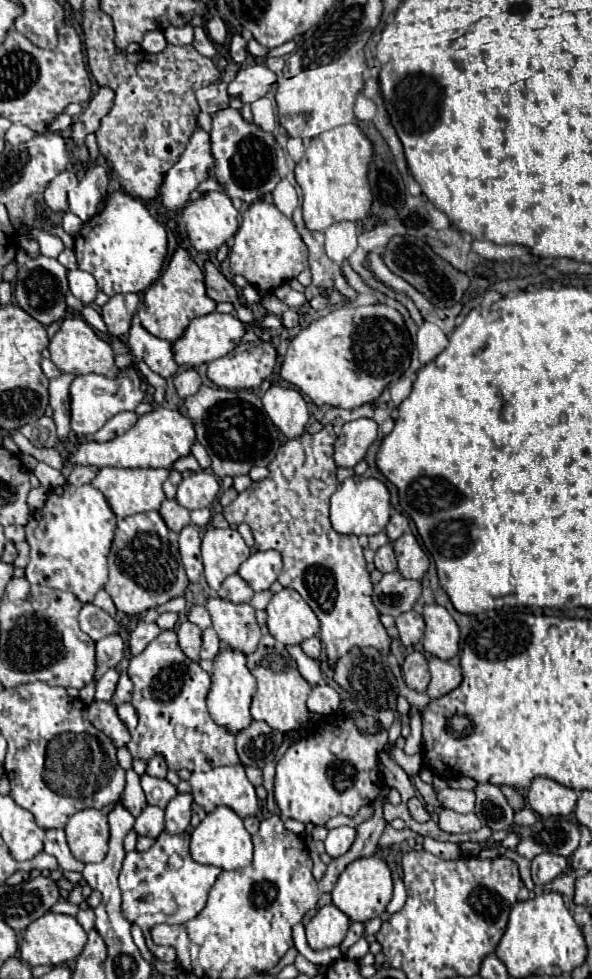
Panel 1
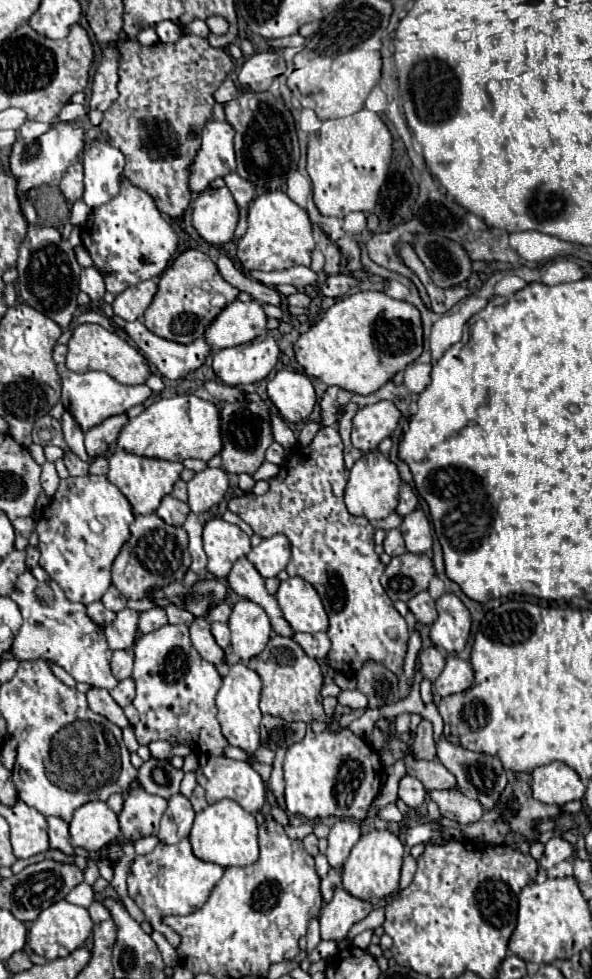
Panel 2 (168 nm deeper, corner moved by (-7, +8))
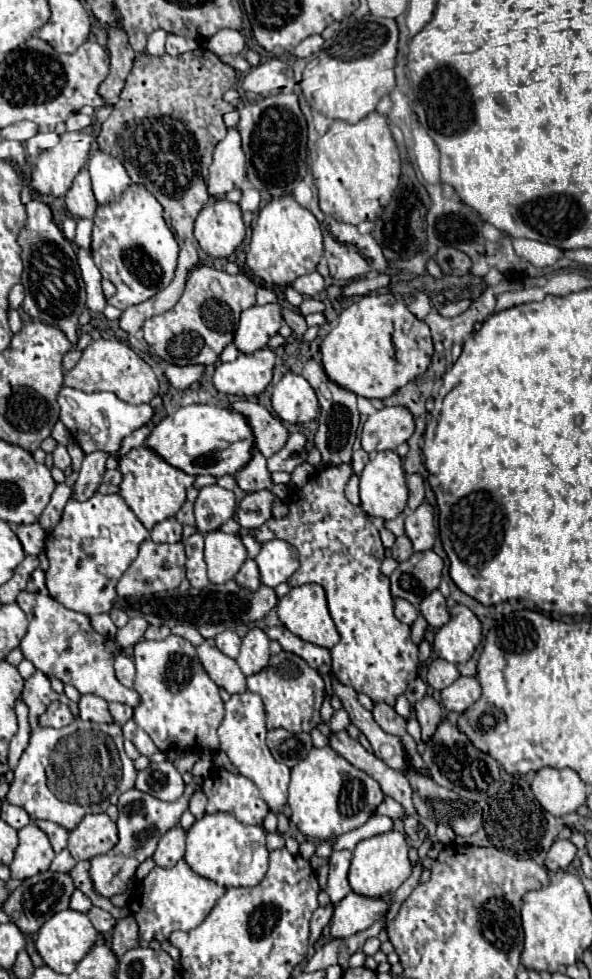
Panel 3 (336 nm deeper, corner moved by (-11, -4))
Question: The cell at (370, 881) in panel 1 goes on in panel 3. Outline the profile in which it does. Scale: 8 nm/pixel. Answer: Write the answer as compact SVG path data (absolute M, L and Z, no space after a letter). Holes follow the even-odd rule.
M390 830L386 834L378 834L374 838L362 840L356 846L348 878L350 878L350 886L356 894L388 900L410 874L412 874L412 866L408 860L408 844L400 832Z

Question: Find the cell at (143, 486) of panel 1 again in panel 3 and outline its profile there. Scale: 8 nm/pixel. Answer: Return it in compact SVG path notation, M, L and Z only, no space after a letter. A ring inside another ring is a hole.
M140 446L140 448L132 448L118 464L118 470L122 474L122 482L120 482L120 496L126 500L126 504L130 506L130 510L138 516L138 520L152 530L154 524L174 516L180 506L186 500L186 490L192 486L194 476L188 476L186 472L170 466L168 462L164 462L160 456L156 456L150 448Z

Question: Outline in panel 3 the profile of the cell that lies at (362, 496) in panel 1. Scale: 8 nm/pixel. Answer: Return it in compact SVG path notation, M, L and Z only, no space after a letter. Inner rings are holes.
M378 452L374 454L368 464L364 466L360 474L360 500L362 500L362 510L372 516L372 518L382 518L382 520L394 520L402 514L406 508L408 500L408 488L406 488L406 478L402 470L402 460L396 452Z

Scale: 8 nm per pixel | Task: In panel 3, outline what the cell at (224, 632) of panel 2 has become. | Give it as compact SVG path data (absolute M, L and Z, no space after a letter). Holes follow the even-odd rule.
M234 630L220 632L214 640L216 640L216 648L222 650L226 656L230 656L230 658L236 658L236 656L238 656L238 650L240 650L240 636L238 636Z

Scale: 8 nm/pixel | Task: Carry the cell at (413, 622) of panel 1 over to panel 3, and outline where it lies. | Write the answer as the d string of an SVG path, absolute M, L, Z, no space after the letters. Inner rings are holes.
M434 590L426 600L420 604L420 614L432 628L442 628L448 622L448 608L438 590Z

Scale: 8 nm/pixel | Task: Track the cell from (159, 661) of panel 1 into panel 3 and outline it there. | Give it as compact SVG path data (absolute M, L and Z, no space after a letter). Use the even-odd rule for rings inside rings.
M170 634L166 640L140 640L134 646L136 678L134 690L140 694L140 704L134 708L134 722L154 740L160 752L218 752L218 726L224 718L224 702L220 688L204 672L196 648L182 636Z

